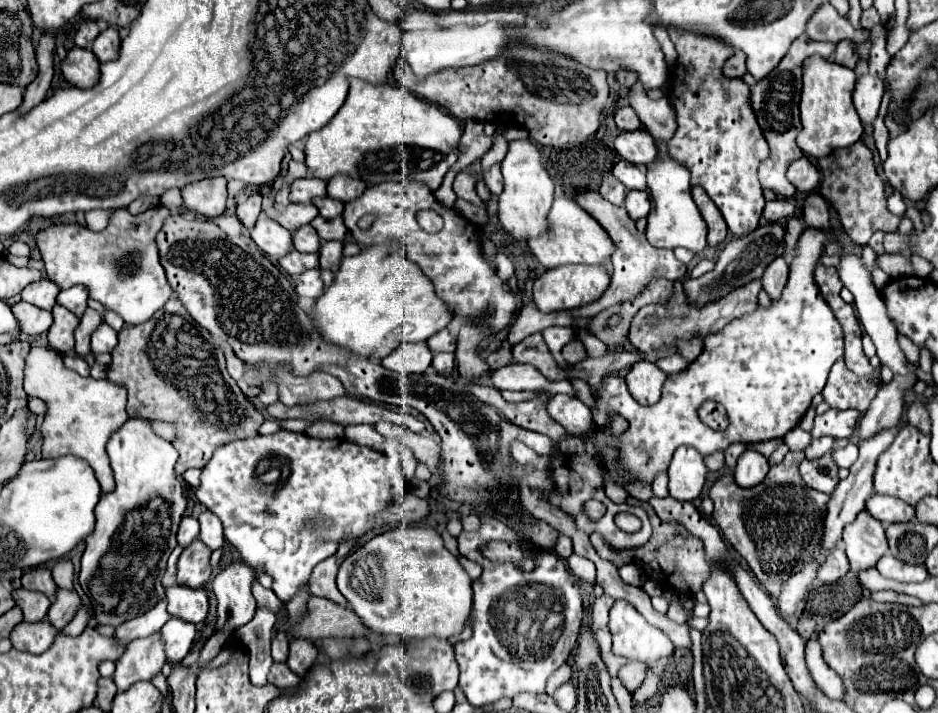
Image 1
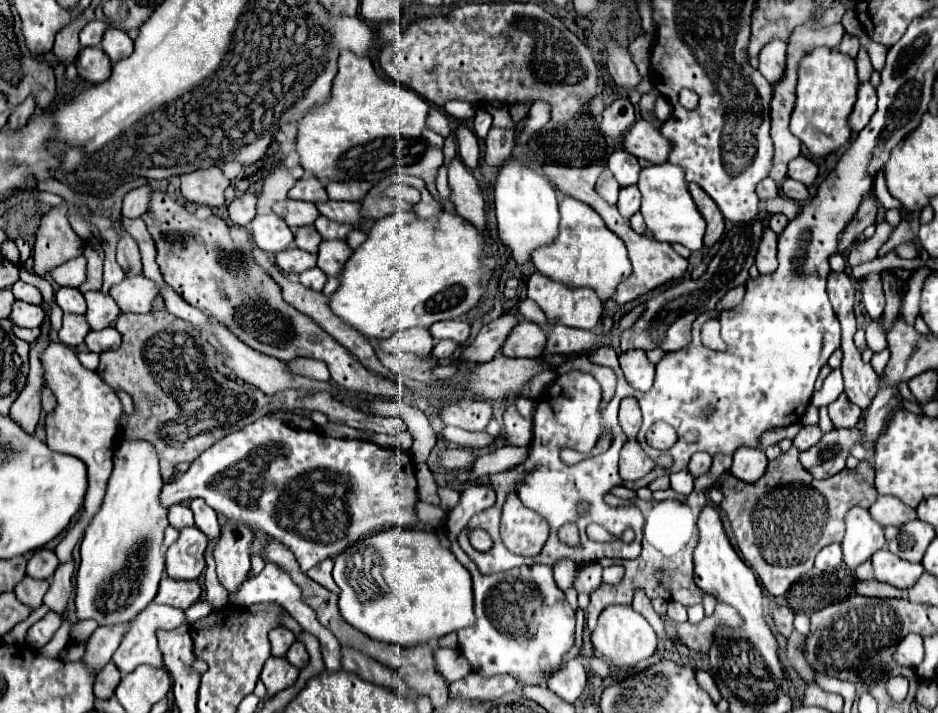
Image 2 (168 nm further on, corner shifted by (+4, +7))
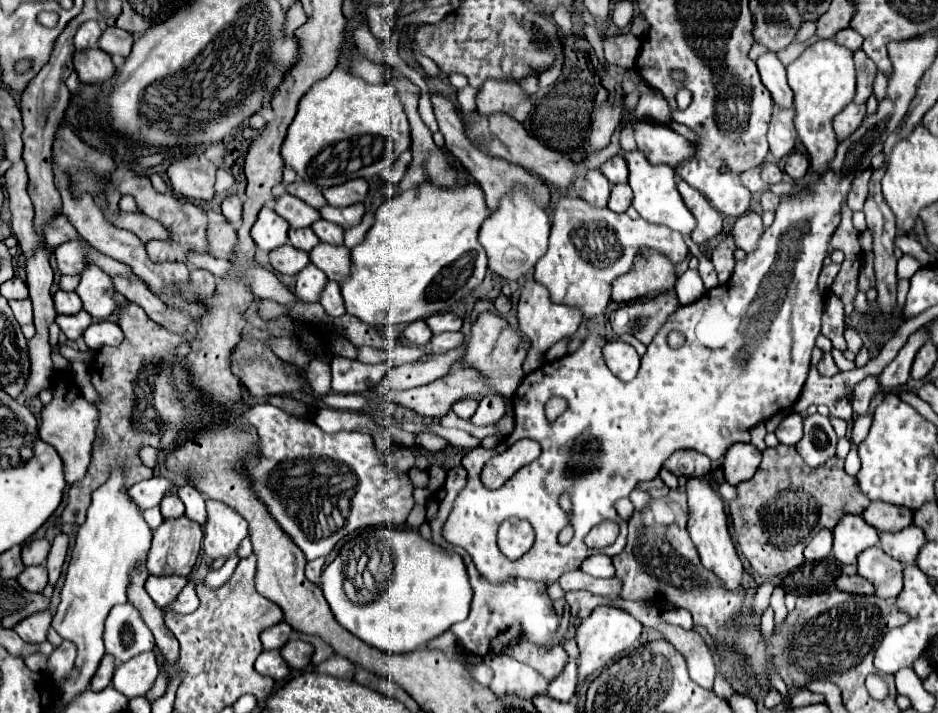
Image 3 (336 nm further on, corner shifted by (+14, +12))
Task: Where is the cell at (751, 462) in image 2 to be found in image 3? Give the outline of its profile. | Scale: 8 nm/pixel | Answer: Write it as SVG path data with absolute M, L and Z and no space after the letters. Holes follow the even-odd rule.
M736 443L724 455L724 477L730 485L738 485L742 481L752 479L760 465L760 451L752 443Z

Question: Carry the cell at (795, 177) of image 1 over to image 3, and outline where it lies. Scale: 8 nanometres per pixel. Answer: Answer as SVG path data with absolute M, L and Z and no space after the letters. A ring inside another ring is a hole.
M790 153L786 159L784 159L784 173L790 177L790 179L800 179L806 175L806 169L808 169L808 159L800 153Z

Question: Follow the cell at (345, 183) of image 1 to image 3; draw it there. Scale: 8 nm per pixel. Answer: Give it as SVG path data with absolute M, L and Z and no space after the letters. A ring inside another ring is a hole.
M356 179L356 181L346 181L344 185L336 185L336 187L328 187L322 191L322 195L326 197L326 201L334 207L344 207L344 205L354 205L364 201L368 193L368 183L364 179Z

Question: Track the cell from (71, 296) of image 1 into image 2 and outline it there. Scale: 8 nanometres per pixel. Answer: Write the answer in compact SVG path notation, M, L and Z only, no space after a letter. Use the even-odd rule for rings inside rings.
M60 288L56 292L56 302L64 310L64 314L84 314L86 312L86 300L76 288Z

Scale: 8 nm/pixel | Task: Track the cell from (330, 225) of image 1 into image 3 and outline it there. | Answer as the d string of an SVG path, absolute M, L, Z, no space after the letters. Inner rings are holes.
M318 219L316 223L312 223L312 231L320 237L320 241L324 243L332 243L332 245L342 245L342 235L344 229L340 225L328 223L324 219Z

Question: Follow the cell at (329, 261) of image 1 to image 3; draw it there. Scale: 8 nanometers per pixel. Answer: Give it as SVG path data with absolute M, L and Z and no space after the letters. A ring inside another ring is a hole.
M318 243L310 251L310 261L326 273L328 279L342 283L350 273L350 249L346 245Z

